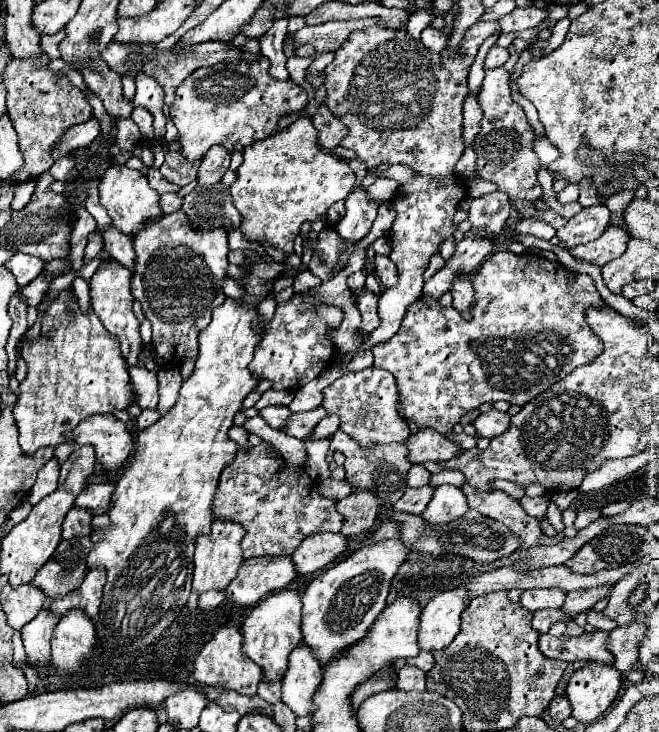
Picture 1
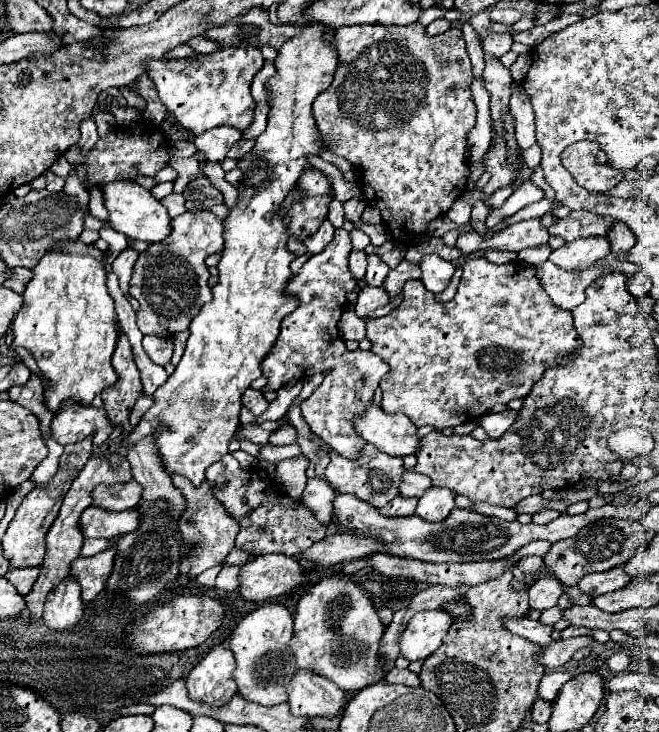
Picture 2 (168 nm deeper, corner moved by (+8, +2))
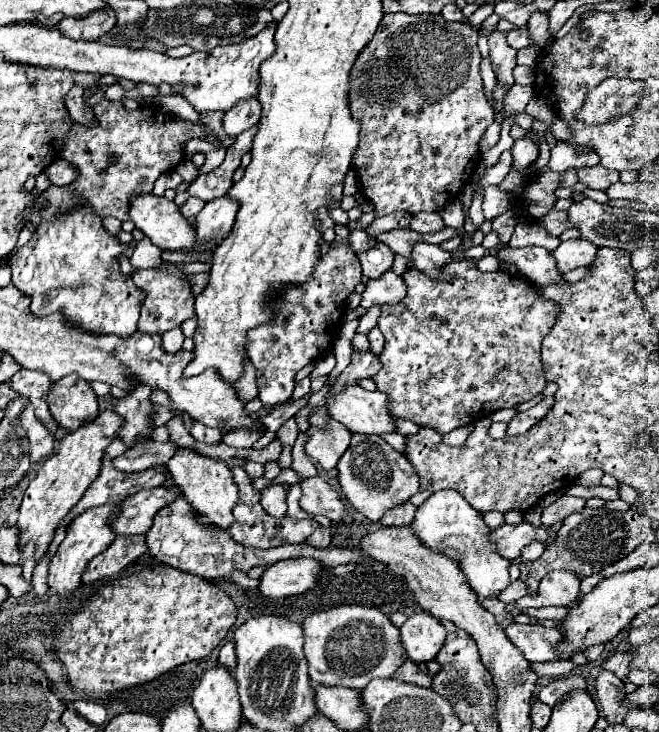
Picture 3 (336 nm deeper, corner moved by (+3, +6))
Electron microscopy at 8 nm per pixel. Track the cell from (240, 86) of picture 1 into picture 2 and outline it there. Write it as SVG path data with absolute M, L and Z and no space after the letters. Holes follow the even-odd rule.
M228 47L210 55L194 55L178 61L152 59L146 63L146 75L178 123L192 135L200 135L222 123L230 123L240 131L250 127L254 117L250 83L262 65L264 57L258 47Z

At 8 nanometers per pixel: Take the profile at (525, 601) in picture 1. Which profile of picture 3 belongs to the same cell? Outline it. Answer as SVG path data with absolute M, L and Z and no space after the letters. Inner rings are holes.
M551 571L539 583L537 593L525 595L517 601L517 607L569 607L579 595L579 577L569 571Z

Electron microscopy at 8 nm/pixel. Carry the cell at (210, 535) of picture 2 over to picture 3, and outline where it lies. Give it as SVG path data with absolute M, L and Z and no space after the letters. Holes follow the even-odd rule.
M179 449L167 463L167 469L173 477L173 481L179 485L187 501L195 507L197 513L205 515L209 521L217 523L223 529L229 529L233 523L233 507L239 501L237 495L237 485L231 477L231 469L227 467L225 461L215 461L207 459L203 455L197 455L191 449Z

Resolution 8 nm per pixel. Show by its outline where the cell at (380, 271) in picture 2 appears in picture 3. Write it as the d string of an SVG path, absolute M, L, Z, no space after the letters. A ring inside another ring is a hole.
M377 243L369 251L359 253L363 275L367 279L379 279L379 275L383 275L385 271L391 269L393 257L395 257L395 253L385 243Z

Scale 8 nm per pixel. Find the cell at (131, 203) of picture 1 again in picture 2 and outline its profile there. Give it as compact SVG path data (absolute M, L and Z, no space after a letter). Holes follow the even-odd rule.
M118 179L114 183L104 185L104 205L110 213L110 225L130 239L146 243L162 243L170 235L170 217L166 207L138 183L126 183L124 179Z

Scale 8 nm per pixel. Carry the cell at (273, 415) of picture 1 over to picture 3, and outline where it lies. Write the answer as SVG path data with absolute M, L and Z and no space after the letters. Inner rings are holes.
M251 363L245 365L245 373L239 379L239 383L235 383L235 391L239 395L239 399L243 403L249 403L257 397L257 383L255 383L255 367Z

